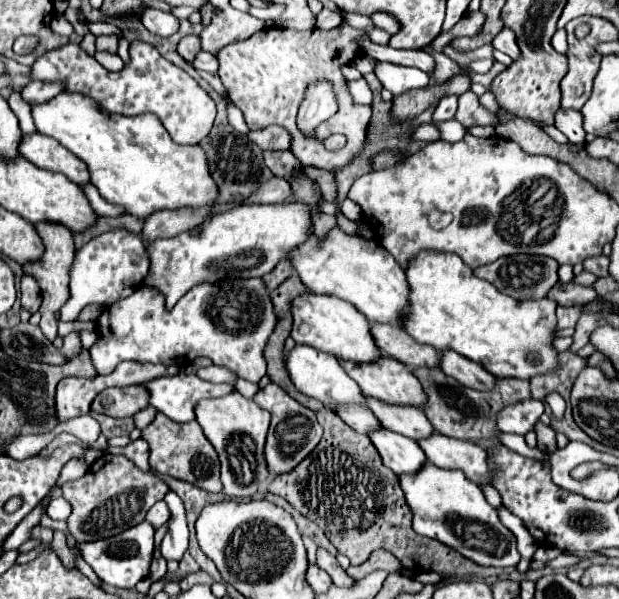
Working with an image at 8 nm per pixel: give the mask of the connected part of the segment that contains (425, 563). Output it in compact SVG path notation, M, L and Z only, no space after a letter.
M329 409L317 411L317 421L323 427L323 437L321 437L319 445L293 471L277 475L271 481L269 491L287 499L301 515L305 515L307 519L317 523L323 529L323 533L327 535L327 539L335 545L335 549L349 557L351 565L361 565L371 555L371 551L375 551L375 549L387 549L401 561L401 565L405 569L409 569L409 571L435 571L435 573L441 573L443 579L497 577L501 573L513 573L515 571L513 567L509 567L509 569L477 567L475 563L471 563L463 555L457 555L457 551L445 547L443 543L417 535L413 531L413 523L411 523L413 513L405 501L403 489L399 485L399 477L393 471L389 471L389 467L383 465L381 455L375 449L375 445L369 441L369 437L355 433L341 417L337 417Z

